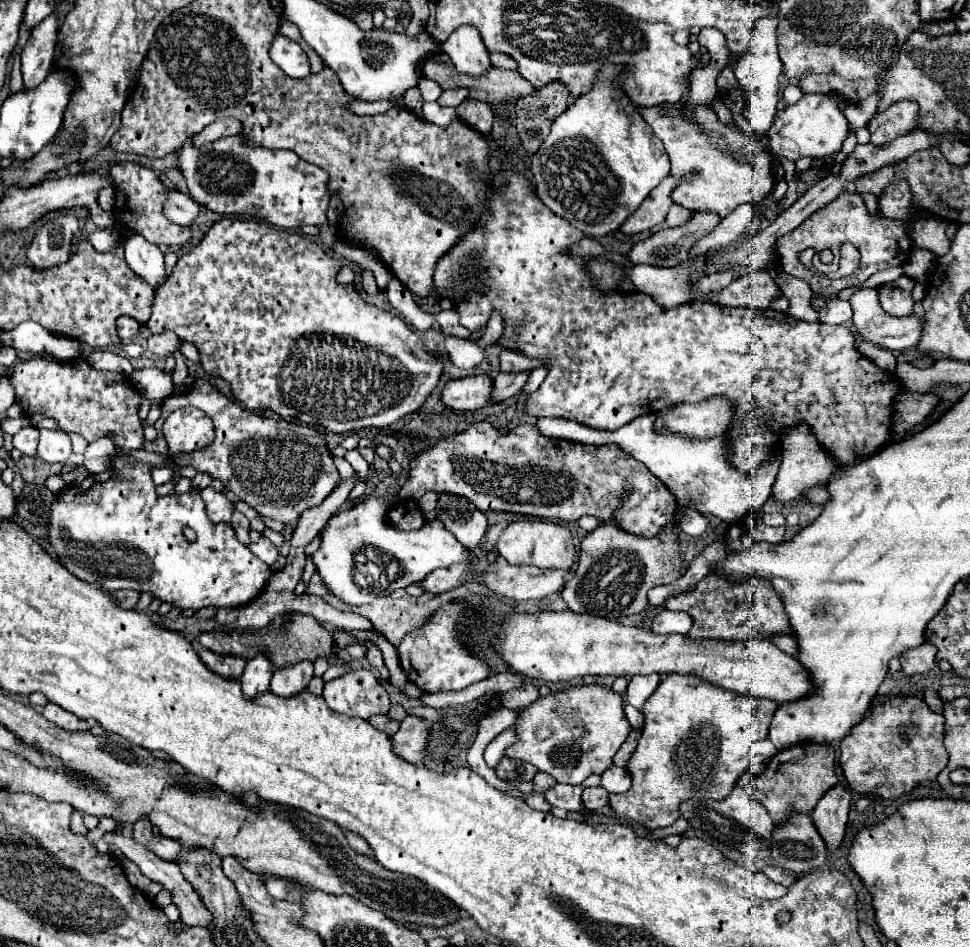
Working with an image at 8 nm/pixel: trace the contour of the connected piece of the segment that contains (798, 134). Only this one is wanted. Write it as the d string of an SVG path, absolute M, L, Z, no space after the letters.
M820 93L804 95L798 103L786 105L782 111L776 113L774 125L766 133L774 161L782 159L796 161L798 157L814 157L814 159L830 157L840 151L840 145L846 139L846 135L848 135L848 121L842 115L836 97Z

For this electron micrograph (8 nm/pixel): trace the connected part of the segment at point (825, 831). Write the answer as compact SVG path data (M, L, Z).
M836 785L818 801L816 811L812 811L814 825L824 839L828 851L836 851L844 839L850 803L850 793L842 785Z

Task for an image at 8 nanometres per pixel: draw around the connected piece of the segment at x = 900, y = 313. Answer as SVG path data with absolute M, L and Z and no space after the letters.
M900 277L892 283L884 283L878 287L880 293L880 305L886 313L892 317L908 317L912 313L912 297L910 291L914 287L914 281L910 277Z

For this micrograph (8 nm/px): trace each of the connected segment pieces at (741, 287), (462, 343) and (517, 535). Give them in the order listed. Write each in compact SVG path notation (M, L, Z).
M770 271L748 273L742 279L736 279L724 291L720 291L712 301L724 307L752 307L768 309L774 297L780 297L782 291L772 279Z
M446 335L444 343L452 363L466 371L474 369L484 359L484 353L486 353L486 349L480 347L480 339L472 339L472 337Z
M522 519L522 521L510 523L502 531L496 547L498 547L498 553L512 565L536 565L536 567L570 569L576 561L576 549L574 549L570 529L566 525L552 523L552 521Z

